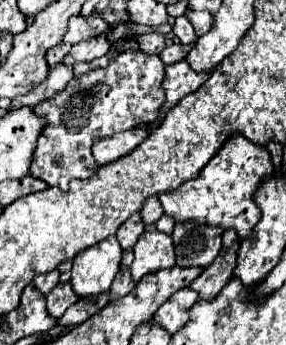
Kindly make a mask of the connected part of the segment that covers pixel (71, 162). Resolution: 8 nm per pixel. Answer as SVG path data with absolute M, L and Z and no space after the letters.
M139 49L121 51L111 57L107 67L91 69L81 77L73 77L71 83L55 95L55 99L47 99L47 103L39 103L35 107L35 113L45 117L49 123L39 135L31 161L31 175L47 185L61 187L63 191L67 191L71 179L93 177L99 169L91 155L93 141L157 121L165 101L161 87L163 77L163 61L157 55L145 55Z

